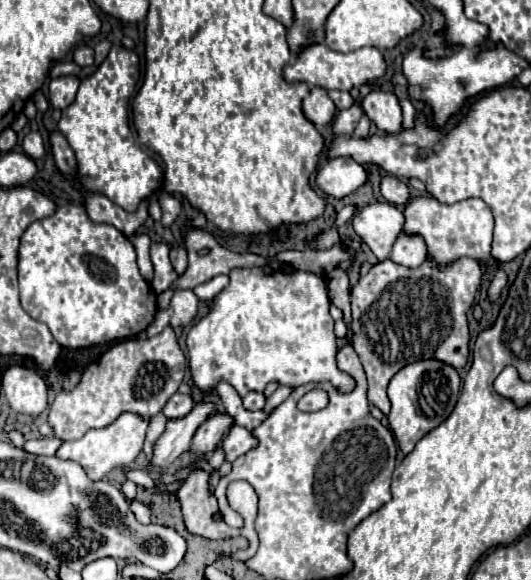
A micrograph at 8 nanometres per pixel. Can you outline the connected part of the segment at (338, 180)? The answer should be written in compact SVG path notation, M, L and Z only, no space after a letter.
M335 157L317 173L317 185L337 199L343 199L351 191L365 185L367 173L353 157Z

